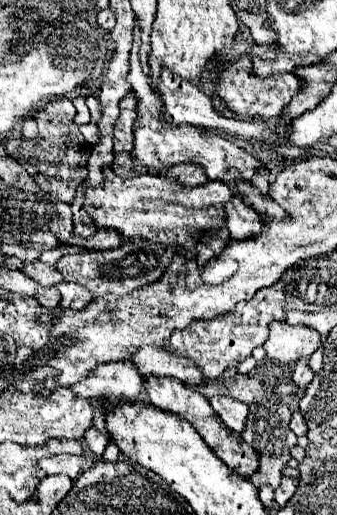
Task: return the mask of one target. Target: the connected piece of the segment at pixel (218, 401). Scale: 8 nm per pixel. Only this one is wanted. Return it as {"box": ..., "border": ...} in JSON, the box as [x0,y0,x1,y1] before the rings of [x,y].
{"box":[210,397,248,433],"border":[[[212,397],[210,405],[220,415],[220,419],[226,423],[226,427],[230,427],[232,431],[240,433],[242,427],[246,427],[248,405],[236,401],[236,399],[230,399],[230,397]]]}

